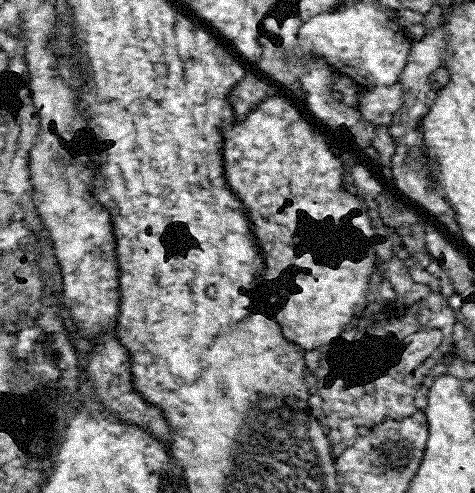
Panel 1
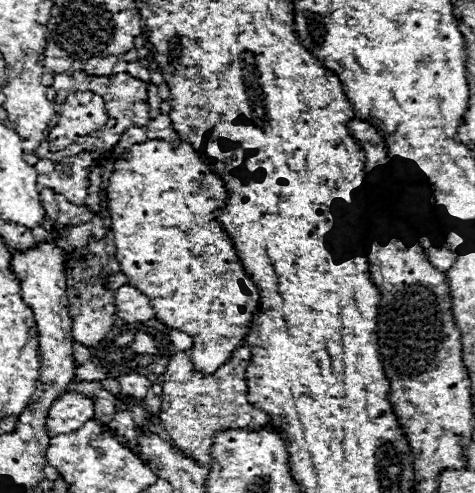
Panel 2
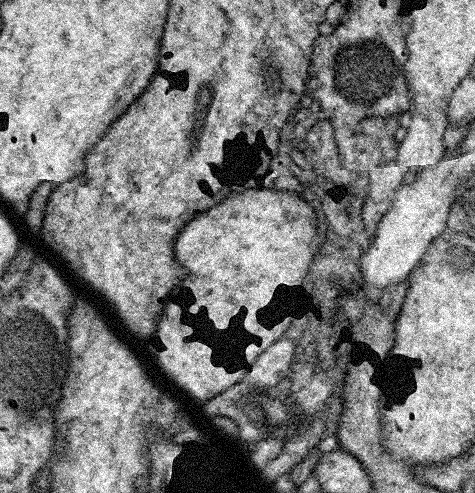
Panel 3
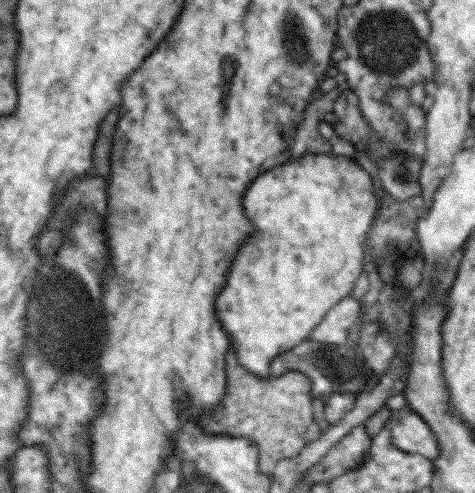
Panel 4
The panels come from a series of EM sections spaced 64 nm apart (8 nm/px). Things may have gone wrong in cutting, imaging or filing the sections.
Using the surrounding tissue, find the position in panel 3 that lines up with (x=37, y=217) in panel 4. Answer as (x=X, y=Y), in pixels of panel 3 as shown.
(x=4, y=257)

